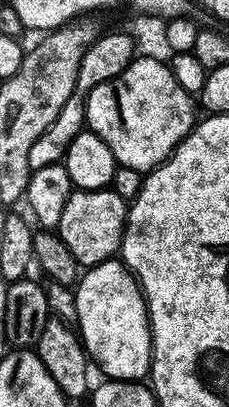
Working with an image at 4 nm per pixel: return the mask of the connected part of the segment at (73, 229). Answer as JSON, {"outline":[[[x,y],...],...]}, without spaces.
{"outline":[[[111,187],[73,190],[70,198],[66,198],[58,235],[62,242],[66,242],[70,254],[74,254],[81,269],[93,268],[96,264],[113,259],[119,253],[120,243],[124,237],[124,223],[128,220],[128,206],[129,201],[123,200]]]}

